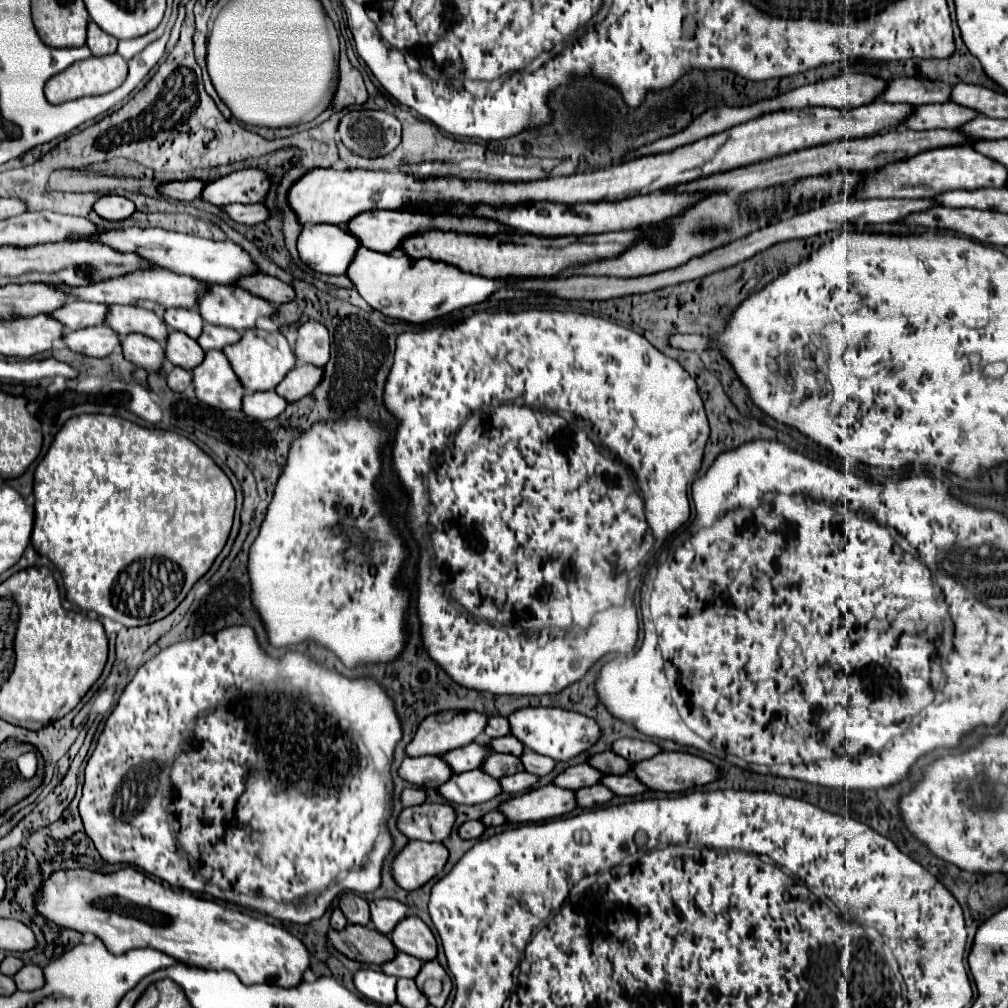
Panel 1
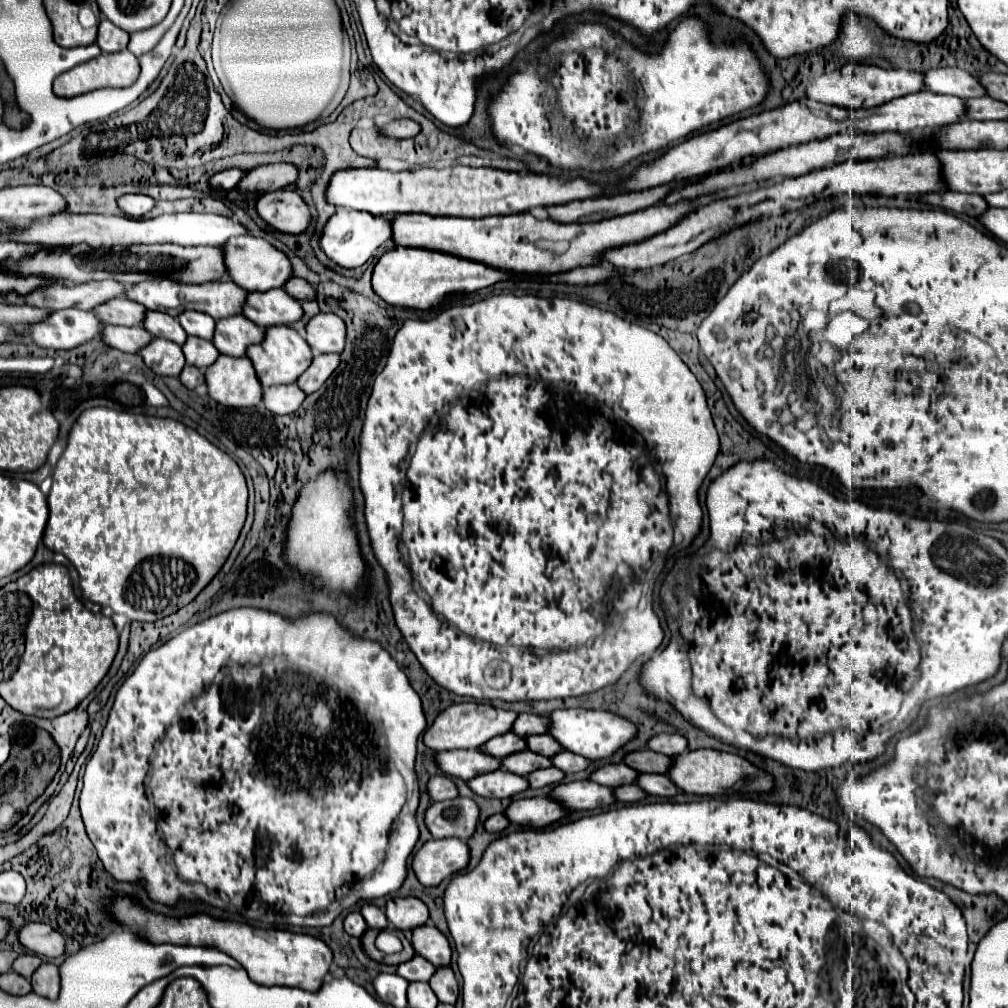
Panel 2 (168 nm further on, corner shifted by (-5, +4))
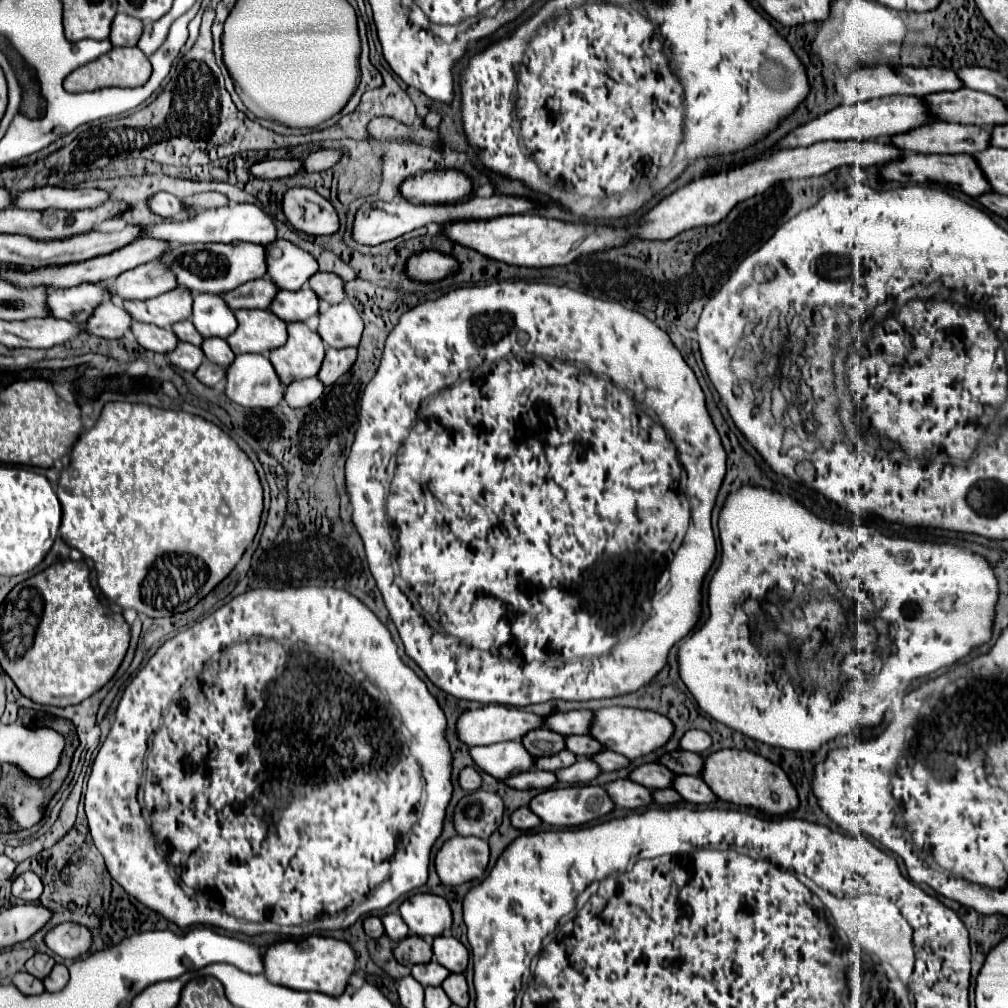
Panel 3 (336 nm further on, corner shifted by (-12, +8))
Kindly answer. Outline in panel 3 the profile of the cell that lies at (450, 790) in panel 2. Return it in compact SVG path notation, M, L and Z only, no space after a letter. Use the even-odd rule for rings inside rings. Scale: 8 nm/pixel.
M463 768L463 770L459 772L457 782L459 782L459 786L461 786L463 790L473 792L473 790L477 790L477 788L479 788L481 778L479 778L479 774L477 774L477 770L475 770L475 768Z

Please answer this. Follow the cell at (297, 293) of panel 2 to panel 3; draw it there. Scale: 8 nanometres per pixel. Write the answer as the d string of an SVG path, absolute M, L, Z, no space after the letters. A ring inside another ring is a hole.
M315 272L315 276L309 278L309 286L319 296L319 300L323 300L327 304L339 304L345 298L343 280L335 274Z

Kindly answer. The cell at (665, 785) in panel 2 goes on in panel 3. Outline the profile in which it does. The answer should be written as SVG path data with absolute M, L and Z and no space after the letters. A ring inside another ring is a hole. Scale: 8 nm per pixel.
M675 776L673 790L685 800L693 804L709 804L715 802L717 796L709 790L709 786L699 776Z

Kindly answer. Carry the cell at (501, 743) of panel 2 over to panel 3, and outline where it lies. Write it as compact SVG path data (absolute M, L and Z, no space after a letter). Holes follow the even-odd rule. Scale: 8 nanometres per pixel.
M535 728L535 730L527 732L521 738L521 742L531 756L549 756L549 754L557 754L565 748L563 736L547 730L547 728Z

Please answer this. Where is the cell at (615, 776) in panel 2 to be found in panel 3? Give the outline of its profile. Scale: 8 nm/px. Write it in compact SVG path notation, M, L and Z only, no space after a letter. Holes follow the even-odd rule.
M651 762L651 764L641 764L637 766L631 774L629 774L629 780L645 786L645 788L669 788L671 782L673 782L673 772L663 768L661 764L657 762Z

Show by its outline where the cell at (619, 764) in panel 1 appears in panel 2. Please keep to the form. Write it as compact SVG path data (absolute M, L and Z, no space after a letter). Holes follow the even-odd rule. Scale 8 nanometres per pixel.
M642 750L642 752L632 752L624 758L624 762L638 770L638 772L656 772L656 774L668 774L670 766L672 766L672 758L662 756L658 752L652 750Z

